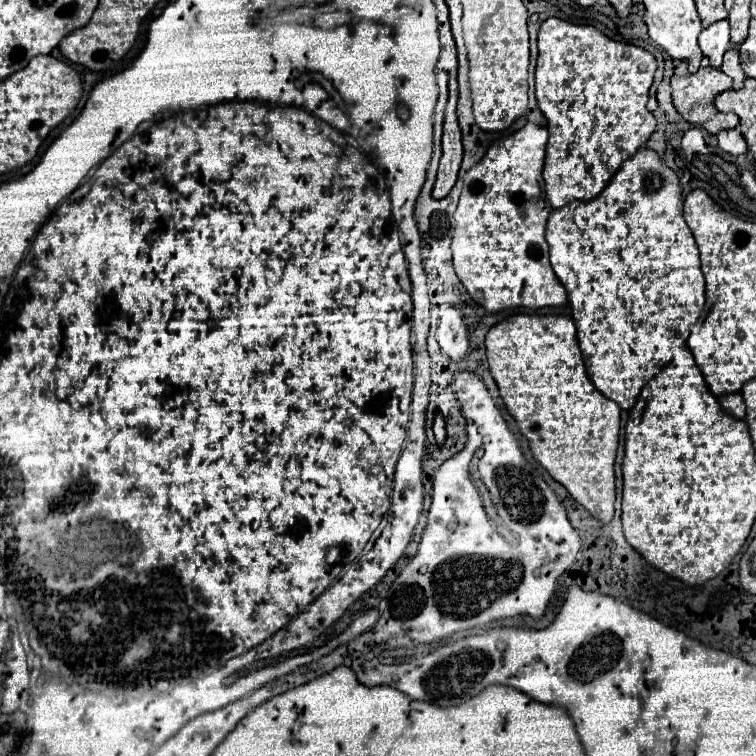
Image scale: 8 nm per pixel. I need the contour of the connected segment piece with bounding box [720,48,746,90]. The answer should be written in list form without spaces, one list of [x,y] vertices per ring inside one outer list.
[[[730,48],[730,50],[724,54],[724,62],[722,62],[720,70],[734,80],[734,86],[732,86],[734,90],[736,90],[736,88],[742,88],[746,74],[744,74],[742,68],[740,68],[740,60],[738,60],[738,50],[736,50],[736,48]]]

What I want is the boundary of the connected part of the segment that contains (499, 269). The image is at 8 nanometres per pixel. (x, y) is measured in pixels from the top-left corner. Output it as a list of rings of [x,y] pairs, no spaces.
[[[526,124],[512,136],[498,140],[490,146],[486,156],[470,168],[464,180],[458,210],[454,214],[456,228],[452,236],[454,270],[476,304],[488,312],[498,312],[510,306],[544,308],[566,304],[566,290],[556,278],[549,260],[549,246],[546,244],[546,220],[550,204],[544,196],[544,150],[548,142],[548,130],[536,124]]]

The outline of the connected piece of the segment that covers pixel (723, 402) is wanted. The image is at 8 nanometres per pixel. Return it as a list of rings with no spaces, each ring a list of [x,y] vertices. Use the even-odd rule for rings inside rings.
[[[736,392],[736,394],[726,394],[726,396],[722,396],[722,398],[718,398],[718,402],[720,402],[720,406],[730,414],[730,416],[734,416],[734,418],[744,418],[744,412],[746,412],[746,408],[744,408],[744,400],[742,400],[742,396]]]

